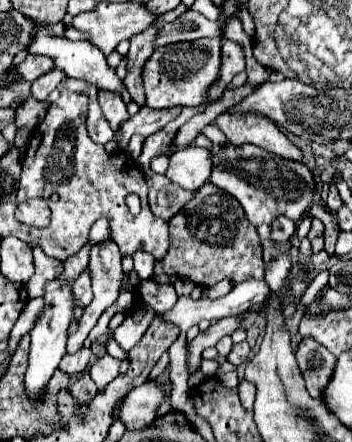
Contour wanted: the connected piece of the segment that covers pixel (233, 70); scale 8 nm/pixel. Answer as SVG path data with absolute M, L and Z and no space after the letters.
M227 37L221 39L223 41L223 71L219 75L219 83L215 83L215 87L211 87L211 99L217 99L223 95L225 87L231 83L231 79L245 71L245 53L243 53L243 45L237 41L231 41Z

